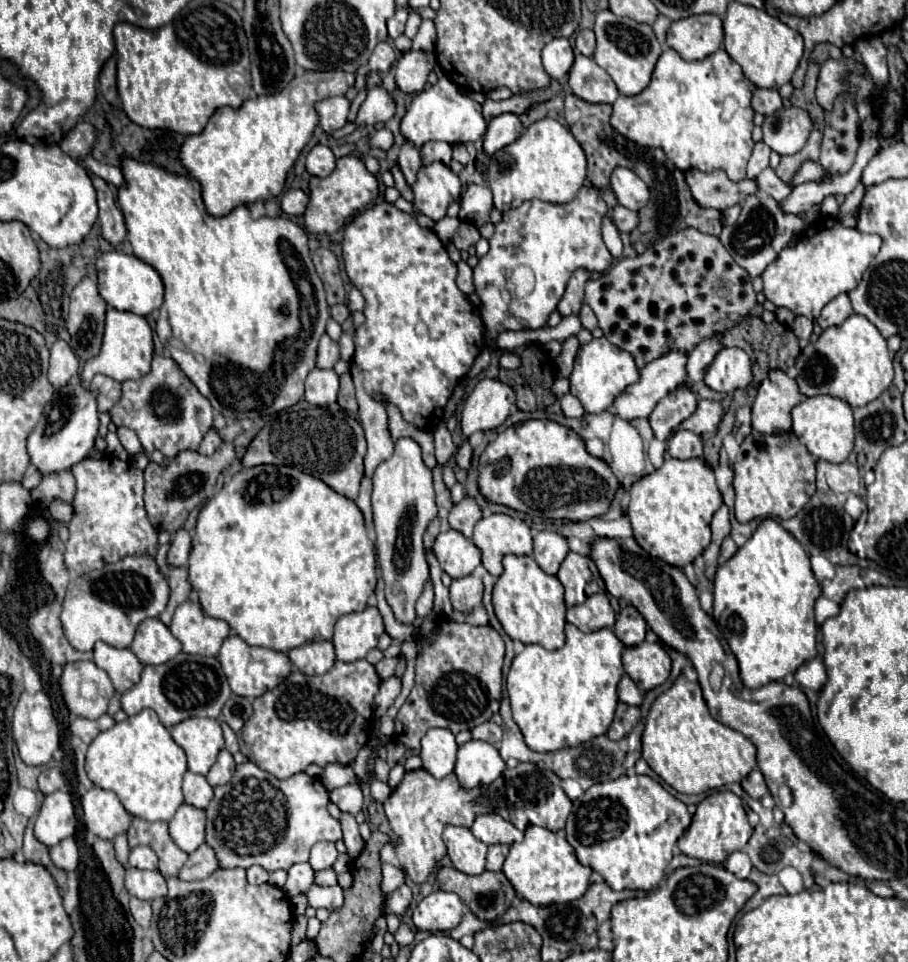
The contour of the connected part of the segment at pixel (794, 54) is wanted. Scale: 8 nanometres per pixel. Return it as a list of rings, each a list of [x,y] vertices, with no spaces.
[[[737,1],[729,3],[727,15],[723,19],[725,29],[725,51],[733,61],[737,61],[745,77],[755,87],[779,89],[791,81],[793,71],[803,55],[803,37],[781,23],[777,17],[769,15],[765,9],[755,9],[751,5],[741,5]]]

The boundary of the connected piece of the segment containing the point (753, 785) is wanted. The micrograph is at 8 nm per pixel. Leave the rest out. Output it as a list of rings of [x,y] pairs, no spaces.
[[[753,769],[753,771],[741,781],[741,787],[743,787],[745,793],[747,793],[749,797],[753,797],[753,799],[761,799],[763,795],[769,793],[769,789],[767,789],[767,785],[765,785],[765,779],[763,779],[763,775],[761,775],[759,769]]]

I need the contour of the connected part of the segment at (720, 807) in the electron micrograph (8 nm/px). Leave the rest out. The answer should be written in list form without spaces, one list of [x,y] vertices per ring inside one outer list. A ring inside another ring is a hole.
[[[717,791],[709,797],[705,797],[697,805],[693,823],[679,837],[677,845],[679,845],[681,853],[685,853],[687,857],[707,861],[707,863],[723,863],[733,851],[741,851],[747,845],[751,833],[753,833],[753,829],[747,821],[747,813],[741,805],[741,799],[731,791]]]

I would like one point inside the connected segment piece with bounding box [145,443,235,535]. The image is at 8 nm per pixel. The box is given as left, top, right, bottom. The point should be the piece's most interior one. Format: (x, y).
(171, 492)

